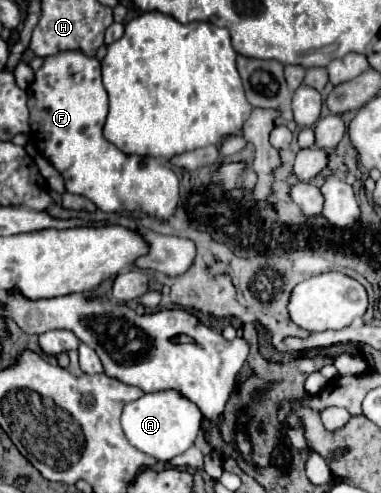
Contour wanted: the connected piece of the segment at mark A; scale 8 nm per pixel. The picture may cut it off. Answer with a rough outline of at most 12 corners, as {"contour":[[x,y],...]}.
{"contour":[[177,390],[125,404],[127,440],[159,462],[193,446],[201,410]]}

